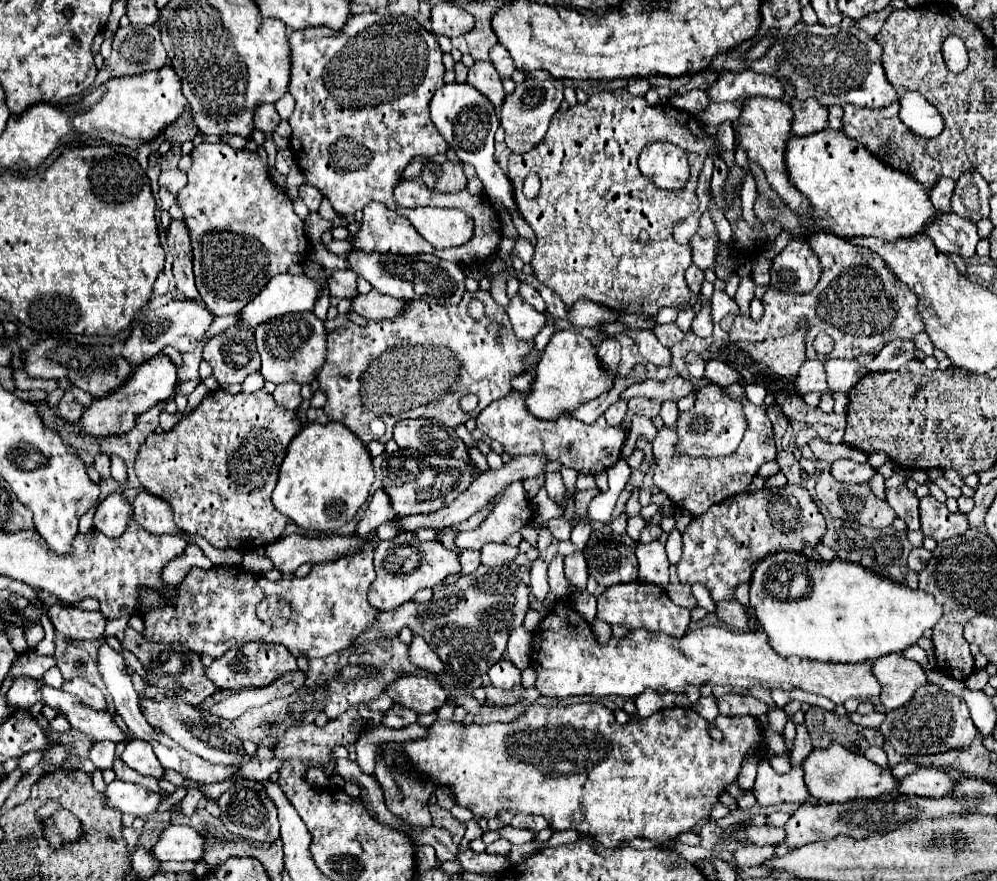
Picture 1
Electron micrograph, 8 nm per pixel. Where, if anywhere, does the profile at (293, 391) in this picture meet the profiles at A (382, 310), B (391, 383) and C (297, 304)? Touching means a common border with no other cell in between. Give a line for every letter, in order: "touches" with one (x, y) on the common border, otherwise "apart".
A: apart
B: apart
C: apart

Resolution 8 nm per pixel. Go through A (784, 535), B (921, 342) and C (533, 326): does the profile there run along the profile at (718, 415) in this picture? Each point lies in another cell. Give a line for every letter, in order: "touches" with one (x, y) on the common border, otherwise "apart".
A: apart
B: apart
C: apart

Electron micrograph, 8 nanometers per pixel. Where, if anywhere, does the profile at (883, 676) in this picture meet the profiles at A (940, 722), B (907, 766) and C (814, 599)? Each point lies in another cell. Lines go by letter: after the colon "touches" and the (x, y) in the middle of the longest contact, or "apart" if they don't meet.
A: touches (909, 700)
B: apart
C: touches (885, 654)

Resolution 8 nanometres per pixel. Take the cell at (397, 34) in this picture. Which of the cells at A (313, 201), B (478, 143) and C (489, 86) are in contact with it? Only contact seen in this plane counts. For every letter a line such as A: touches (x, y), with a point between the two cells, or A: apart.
A: touches (316, 187)
B: touches (433, 121)
C: apart

